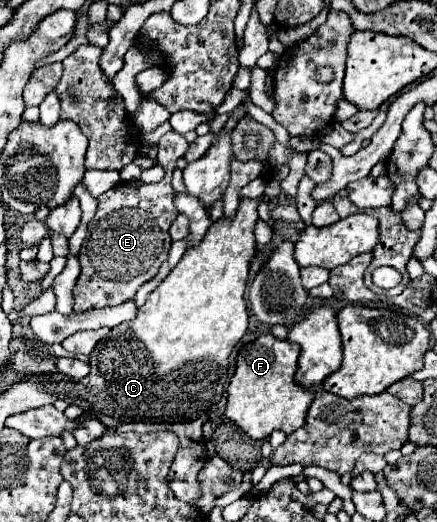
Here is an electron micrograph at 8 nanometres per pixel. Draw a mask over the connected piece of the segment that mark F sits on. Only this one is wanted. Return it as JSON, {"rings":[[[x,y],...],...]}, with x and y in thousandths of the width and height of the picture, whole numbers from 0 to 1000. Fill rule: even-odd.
{"rings":[[[622,638],[595,642],[581,657],[549,669],[540,715],[522,738],[517,795],[577,841],[613,841],[632,822],[664,833],[700,810],[700,791],[719,768],[719,749],[691,745],[691,738],[673,730],[682,680],[682,661],[654,649],[632,649]]]}

